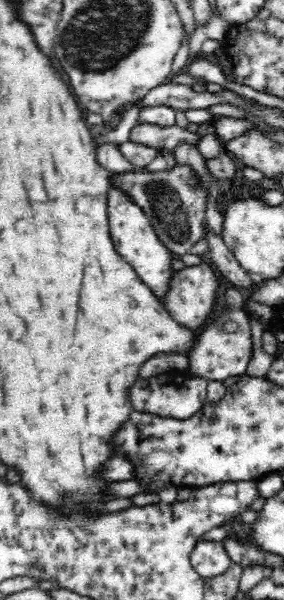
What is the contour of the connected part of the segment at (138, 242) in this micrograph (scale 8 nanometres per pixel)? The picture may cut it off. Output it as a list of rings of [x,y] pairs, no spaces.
[[[110,185],[107,193],[107,213],[111,239],[114,241],[115,250],[136,271],[145,285],[153,292],[157,299],[165,297],[169,289],[169,281],[175,275],[173,269],[173,255],[163,245],[154,227],[151,225],[147,214],[124,192]]]

